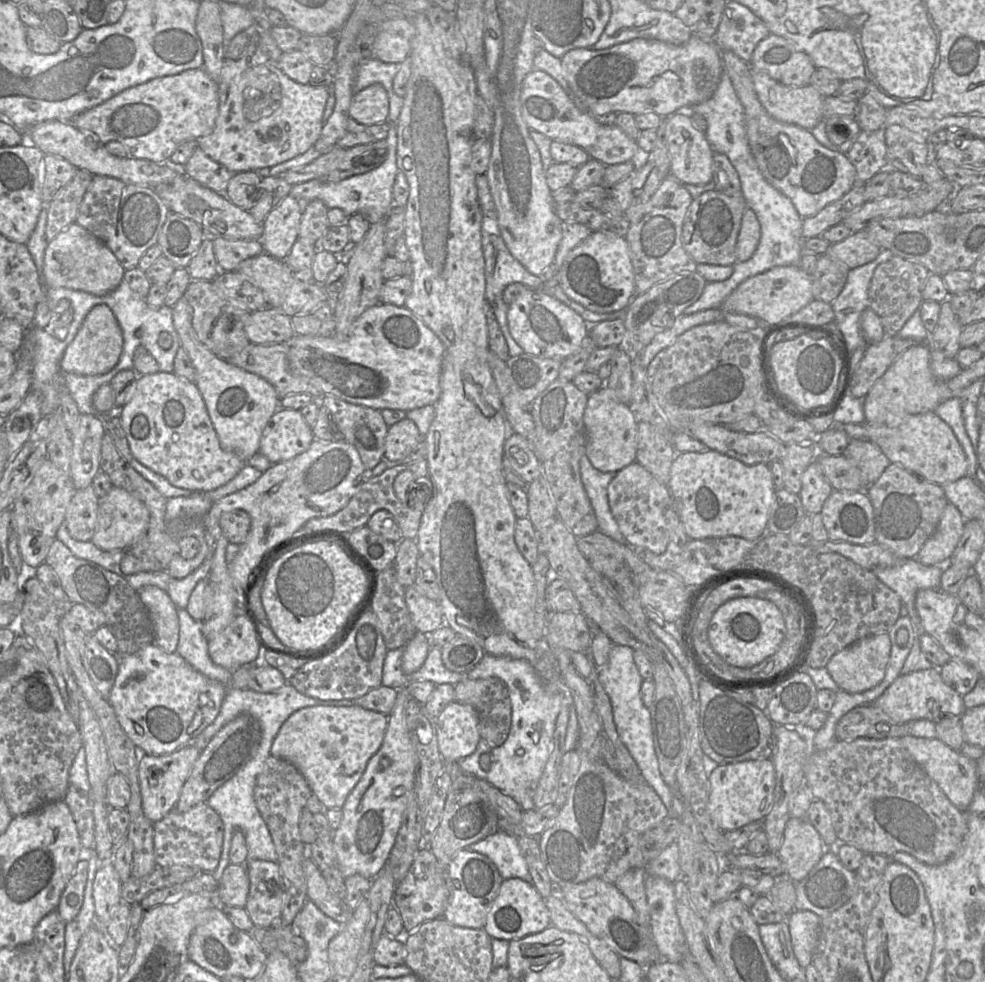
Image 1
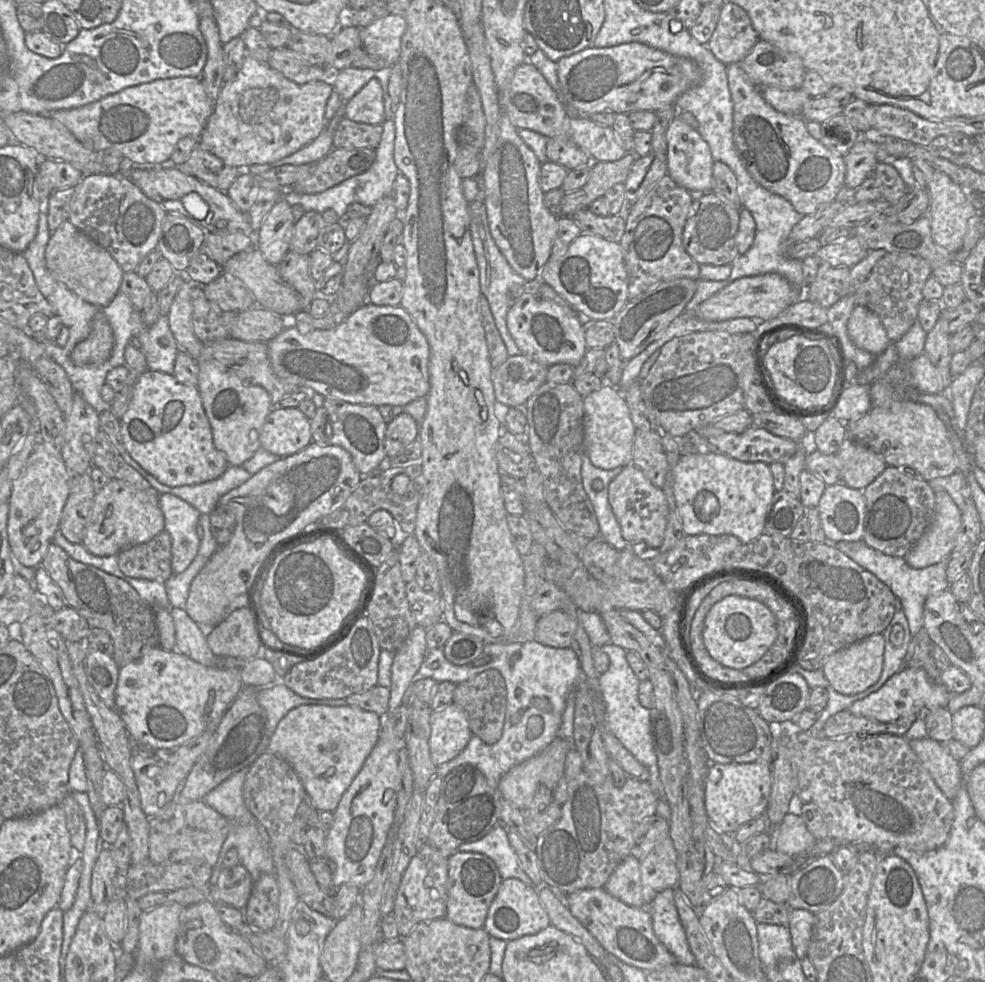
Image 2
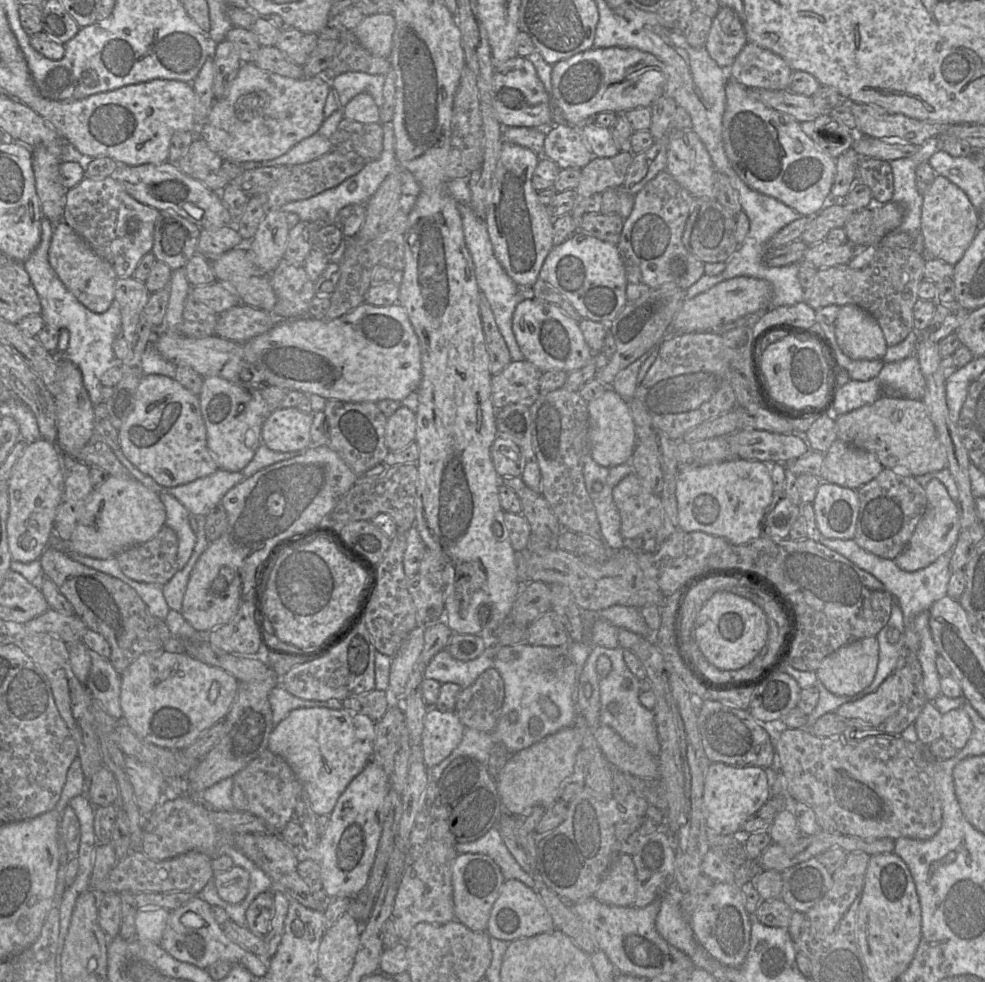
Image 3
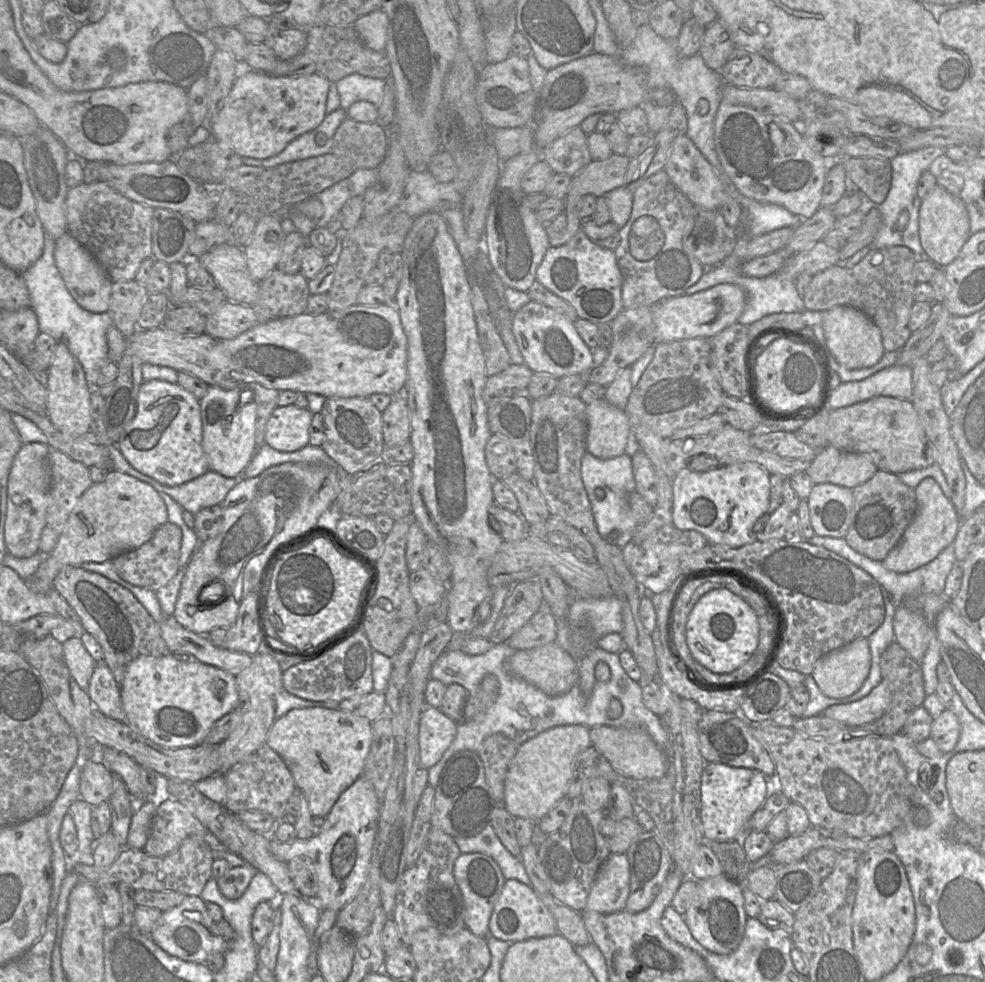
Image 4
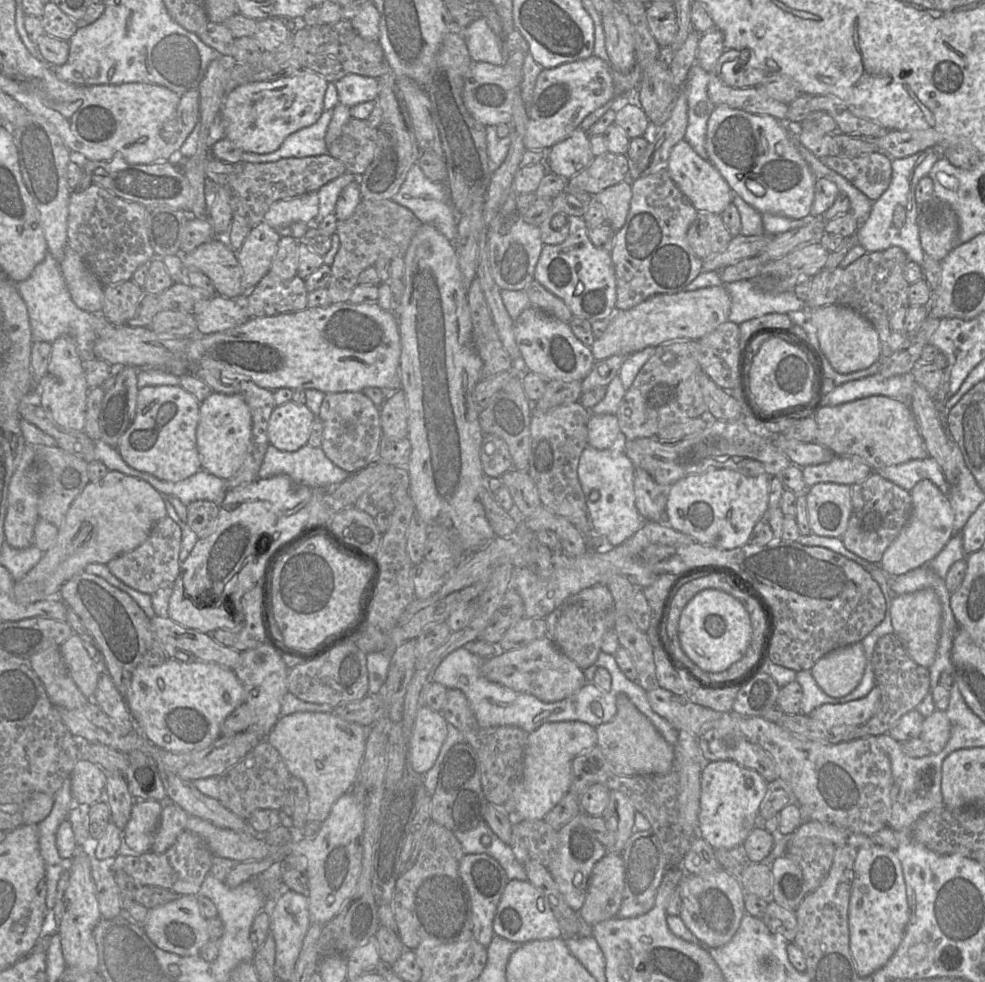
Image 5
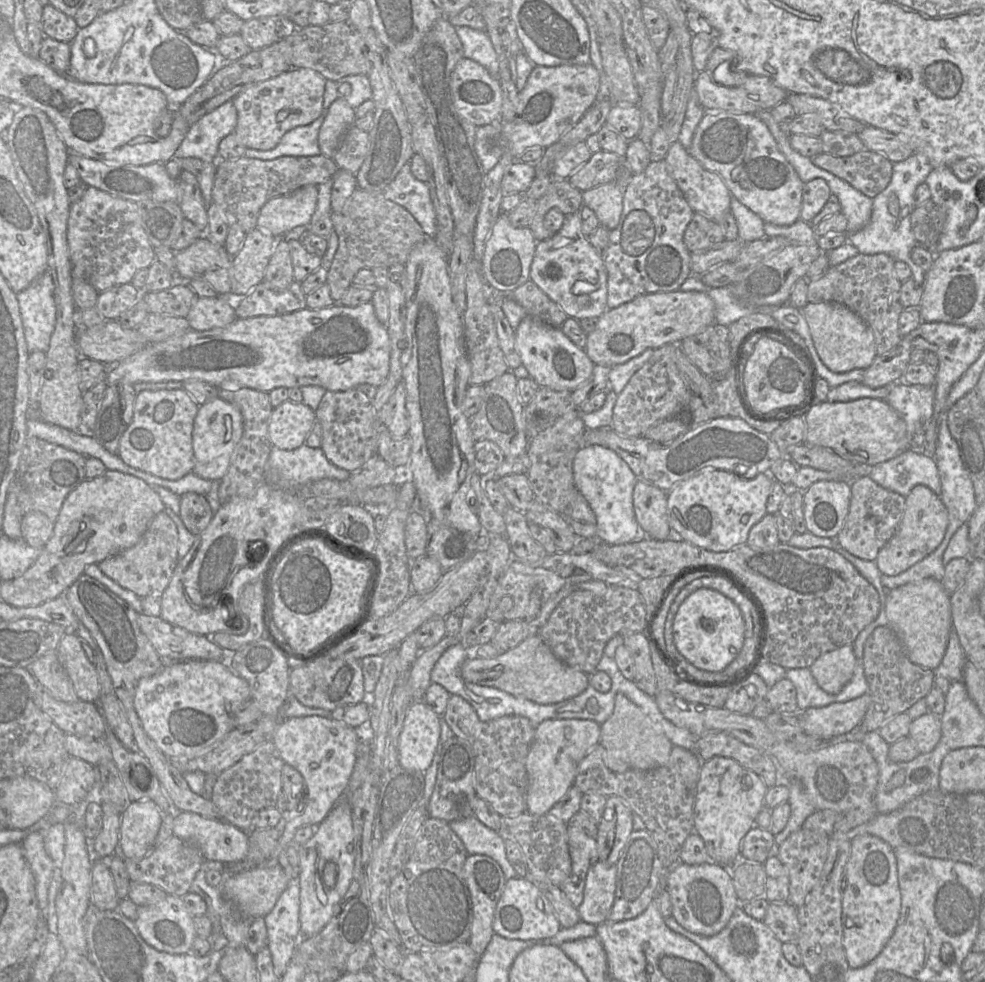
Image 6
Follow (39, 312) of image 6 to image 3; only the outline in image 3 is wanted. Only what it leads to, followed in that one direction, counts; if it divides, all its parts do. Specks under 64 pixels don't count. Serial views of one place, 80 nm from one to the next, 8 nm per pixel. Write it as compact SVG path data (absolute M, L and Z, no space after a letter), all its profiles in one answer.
M46 217L41 220L41 241L31 256L23 263L31 283L37 292L41 303L41 316L44 323L55 326L59 330L69 332L68 347L64 352L57 351L56 357L67 359L74 363L82 374L83 384L92 404L105 402L101 396L101 377L108 369L121 365L113 352L113 342L121 335L121 313L113 302L104 313L94 313L88 310L79 300L67 290L49 263L49 248L54 231L54 224Z

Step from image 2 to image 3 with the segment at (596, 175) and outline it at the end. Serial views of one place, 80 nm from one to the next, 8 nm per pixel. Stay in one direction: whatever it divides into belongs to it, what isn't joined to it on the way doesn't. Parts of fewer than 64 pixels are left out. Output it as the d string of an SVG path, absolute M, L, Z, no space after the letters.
M630 151L619 152L609 158L593 157L581 169L579 184L575 188L578 197L569 213L577 226L577 230L585 213L585 199L593 194L602 194L610 188L620 188L634 155L636 154Z

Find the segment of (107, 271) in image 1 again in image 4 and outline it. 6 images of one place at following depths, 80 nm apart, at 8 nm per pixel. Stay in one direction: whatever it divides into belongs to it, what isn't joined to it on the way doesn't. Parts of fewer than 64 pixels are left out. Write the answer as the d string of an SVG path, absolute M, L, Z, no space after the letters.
M69 232L56 240L54 258L66 288L78 305L91 313L107 312L113 282L93 255Z

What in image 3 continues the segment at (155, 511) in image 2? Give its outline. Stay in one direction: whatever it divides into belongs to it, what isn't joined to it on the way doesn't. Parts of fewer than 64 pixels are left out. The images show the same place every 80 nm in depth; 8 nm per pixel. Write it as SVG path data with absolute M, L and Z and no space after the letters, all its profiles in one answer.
M109 476L99 487L93 488L80 511L80 517L68 540L70 551L96 559L115 557L121 551L142 544L153 538L165 525L166 511L158 493L135 479L120 479Z

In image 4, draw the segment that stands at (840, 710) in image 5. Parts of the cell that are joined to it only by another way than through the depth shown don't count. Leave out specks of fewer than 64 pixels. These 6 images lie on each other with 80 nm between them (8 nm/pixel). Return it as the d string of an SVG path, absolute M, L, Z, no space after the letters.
M882 680L868 695L847 704L828 707L822 715L849 726L864 726L879 719L889 708L892 693L886 680Z

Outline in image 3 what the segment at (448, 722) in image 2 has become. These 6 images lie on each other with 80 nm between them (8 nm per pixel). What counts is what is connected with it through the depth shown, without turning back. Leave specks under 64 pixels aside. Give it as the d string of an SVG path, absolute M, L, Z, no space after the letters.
M429 708L422 732L423 761L428 768L438 765L460 744L466 727L455 711Z

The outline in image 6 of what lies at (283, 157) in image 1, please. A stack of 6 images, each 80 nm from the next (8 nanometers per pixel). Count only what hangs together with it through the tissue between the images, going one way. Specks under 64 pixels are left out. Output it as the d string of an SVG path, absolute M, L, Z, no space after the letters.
M297 68L253 84L233 99L237 110L236 134L242 144L251 149L271 150L291 129L312 123L323 113L327 79L309 68Z

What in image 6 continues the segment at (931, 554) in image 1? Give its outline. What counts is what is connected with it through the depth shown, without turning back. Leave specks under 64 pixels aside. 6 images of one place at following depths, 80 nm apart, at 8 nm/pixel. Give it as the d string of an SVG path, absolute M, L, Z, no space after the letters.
M916 485L905 497L905 509L893 536L879 550L875 563L881 574L896 576L932 553L948 527L948 511L940 497L925 485Z

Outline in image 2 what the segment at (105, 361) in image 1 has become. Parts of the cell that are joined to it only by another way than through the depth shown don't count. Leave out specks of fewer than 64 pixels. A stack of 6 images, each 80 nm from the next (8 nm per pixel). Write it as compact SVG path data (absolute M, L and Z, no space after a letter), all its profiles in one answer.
M98 312L92 319L89 336L78 343L71 352L71 360L77 366L97 366L109 359L114 345L114 335L104 313Z

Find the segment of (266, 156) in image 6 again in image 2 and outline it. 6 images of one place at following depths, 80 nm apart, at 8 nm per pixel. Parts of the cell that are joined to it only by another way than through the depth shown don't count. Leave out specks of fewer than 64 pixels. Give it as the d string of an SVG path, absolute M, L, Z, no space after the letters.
M335 115L327 122L326 127L316 139L302 147L297 152L275 162L251 165L244 170L250 171L253 175L260 175L282 165L303 165L316 163L334 148L333 136L339 122L339 118Z

